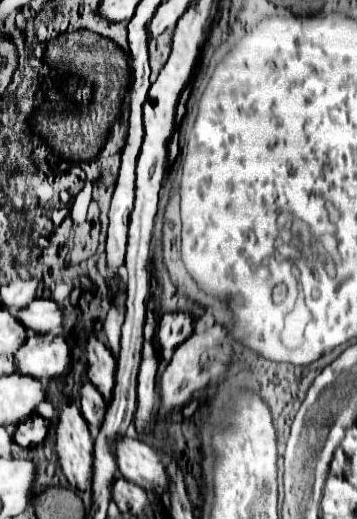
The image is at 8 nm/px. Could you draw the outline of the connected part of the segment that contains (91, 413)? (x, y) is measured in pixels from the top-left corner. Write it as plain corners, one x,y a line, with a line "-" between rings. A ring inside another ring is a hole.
84,380
80,386
80,412
86,418
86,422
92,424
100,424
106,412
106,402
102,394
88,380

